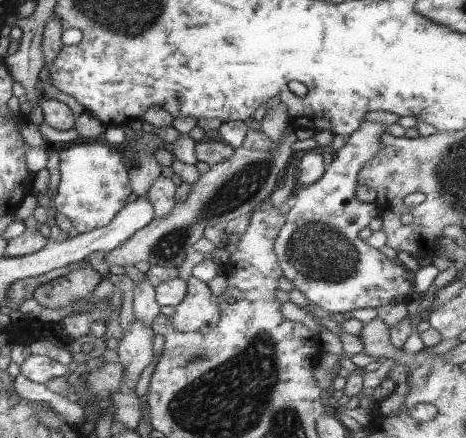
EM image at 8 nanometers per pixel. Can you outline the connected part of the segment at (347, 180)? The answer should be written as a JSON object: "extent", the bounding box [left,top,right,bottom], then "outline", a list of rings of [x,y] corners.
{"extent":[274,120,414,314],"outline":[[[364,120],[358,129],[356,129],[352,134],[349,135],[347,143],[335,152],[335,155],[328,158],[326,165],[326,170],[322,175],[322,178],[319,178],[314,184],[309,184],[305,186],[304,189],[300,192],[295,192],[291,198],[291,209],[288,213],[285,214],[285,223],[280,229],[280,233],[274,242],[274,252],[278,257],[280,268],[282,269],[283,276],[288,278],[290,282],[294,283],[296,289],[304,293],[305,296],[310,299],[310,302],[314,302],[320,308],[324,310],[324,314],[335,313],[335,312],[350,312],[355,311],[359,308],[376,308],[377,306],[382,306],[388,303],[399,302],[403,295],[407,295],[414,290],[412,285],[412,272],[408,270],[401,262],[397,259],[391,259],[386,257],[381,251],[377,248],[372,248],[368,245],[365,240],[359,238],[359,232],[362,228],[366,228],[368,223],[372,218],[379,216],[379,210],[376,208],[376,203],[365,203],[358,200],[356,197],[356,186],[358,186],[357,176],[362,167],[371,159],[376,156],[376,153],[380,150],[381,145],[381,136],[386,132],[386,127],[384,123],[376,122],[375,120],[368,121]]]}

